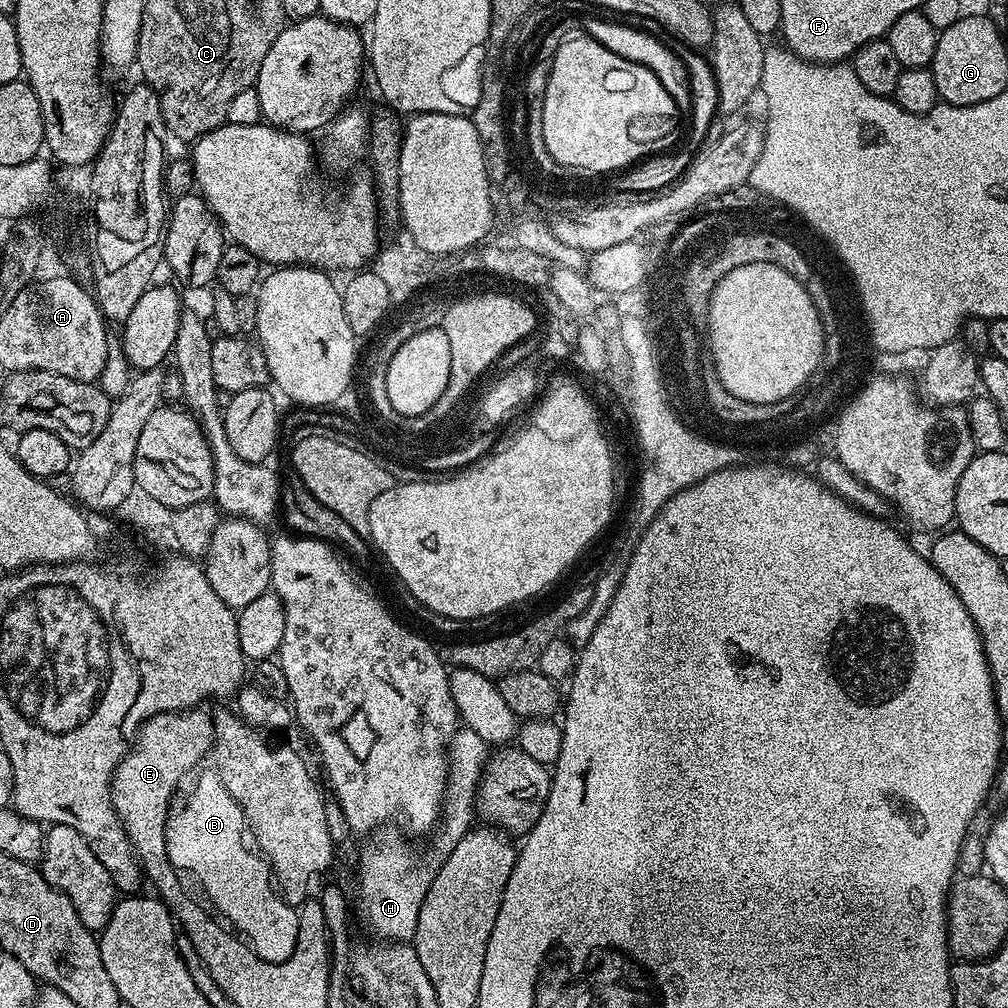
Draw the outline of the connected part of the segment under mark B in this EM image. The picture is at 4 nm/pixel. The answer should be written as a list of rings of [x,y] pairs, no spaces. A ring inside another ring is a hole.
[[[215,770],[202,773],[188,797],[169,807],[166,854],[172,865],[181,873],[189,872],[204,887],[212,899],[211,907],[247,941],[258,958],[281,964],[296,949],[300,914],[280,895],[263,855],[244,845],[244,836],[246,840],[244,811]]]

